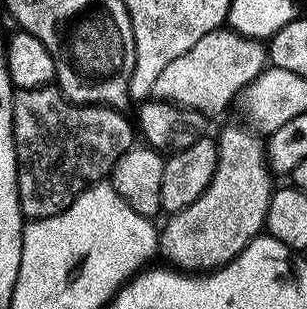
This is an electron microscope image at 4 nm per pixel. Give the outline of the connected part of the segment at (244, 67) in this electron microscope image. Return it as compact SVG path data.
M221 29L208 33L200 45L188 49L184 57L172 61L172 65L164 69L160 81L156 81L153 98L160 103L172 103L175 107L199 111L207 117L222 115L266 70L268 47L265 42L237 35L229 29Z

